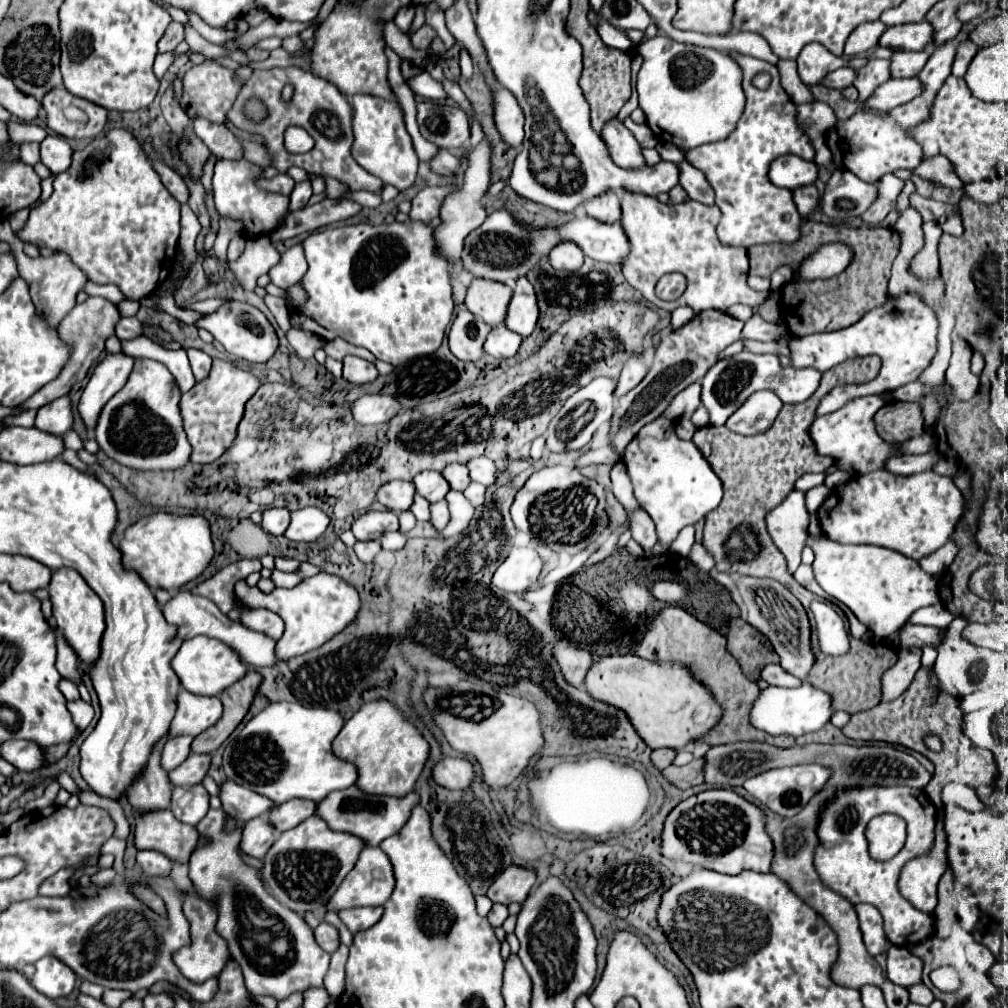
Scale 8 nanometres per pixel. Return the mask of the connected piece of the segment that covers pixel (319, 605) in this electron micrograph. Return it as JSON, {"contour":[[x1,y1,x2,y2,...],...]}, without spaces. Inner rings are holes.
{"contour":[[318,572,316,576,302,580,294,588,276,588,270,594,264,594,258,588,250,588,242,580,236,584,236,596,244,604,252,608,268,608,284,620,286,624,284,638,280,638,276,644,276,656,280,660,290,660,290,658,296,658,296,656,302,656,306,652,320,648,332,636,342,632,352,620,356,620,362,608,362,600,356,588,350,582,342,580,340,576,326,574,326,572]]}

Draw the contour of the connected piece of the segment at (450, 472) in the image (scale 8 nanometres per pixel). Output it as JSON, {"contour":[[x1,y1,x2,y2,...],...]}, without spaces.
{"contour":[[450,464,450,468,444,468,442,474,450,482,452,490,458,490,458,492,464,492,468,488,468,484,472,482,468,476,468,468,460,466,460,464]]}

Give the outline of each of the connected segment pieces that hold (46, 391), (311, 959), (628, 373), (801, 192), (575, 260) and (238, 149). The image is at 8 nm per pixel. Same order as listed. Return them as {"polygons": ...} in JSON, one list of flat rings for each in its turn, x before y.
{"polygons":[[[86,300,82,304,76,304,76,308,72,308,72,312,58,326,60,340,64,340,64,344,70,348,68,362,62,366,60,374,52,382,48,382,34,396,30,396,26,402,22,402,20,404,20,410,30,410,30,408,36,408,38,410,38,408,46,406,48,402,52,402,52,400,68,394,70,388,86,376,88,368,100,356,100,352,104,350,104,342,106,342,108,336,114,334,114,326,116,326,118,320,120,320,118,308,110,300]],[[212,808,196,828,200,834,210,836,212,844,196,848,192,854,190,880,200,896,218,904,218,934,228,942,232,958,242,966,248,992,284,1000,292,992,304,992,308,986,322,986,330,954,318,948,304,918,274,900,264,890,256,870,240,860,240,832,224,832,224,812]],[[632,356,632,360,628,360,628,364,624,366,624,370,622,370,622,374,620,374,618,388,614,390,616,400,618,400,620,396,628,394,630,388,634,388,646,374,648,374,648,368,644,366,642,358,640,358,640,356]],[[816,186,796,188,796,190,792,190,792,194,794,194,794,202,796,202,796,208,802,218,808,218,820,204,820,194,818,194]],[[558,244,550,252,550,264,554,270,574,272,582,266,582,262,584,262,584,254,580,252,580,248,576,248,576,244]],[[207,119,193,120,194,132,204,140,204,144,218,156,218,158,244,158,244,146,234,138,232,130,226,124,208,122]]]}

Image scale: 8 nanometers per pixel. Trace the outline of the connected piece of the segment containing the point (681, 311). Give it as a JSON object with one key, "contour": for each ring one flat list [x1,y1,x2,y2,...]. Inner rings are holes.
{"contour":[[682,306,682,308,676,308,674,312,672,312,672,330,676,330,676,328,682,328,686,322,690,322,694,318,694,312,692,312,692,308,686,308,686,306]]}

